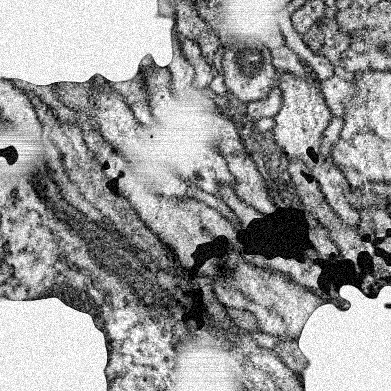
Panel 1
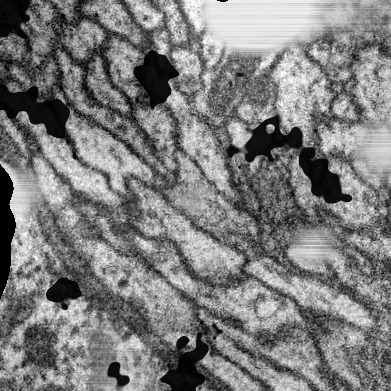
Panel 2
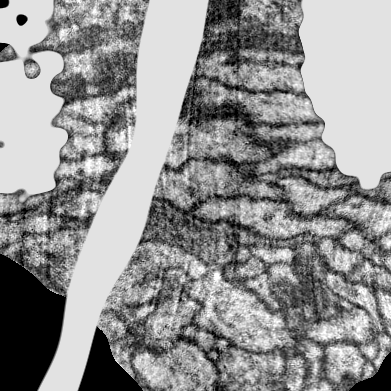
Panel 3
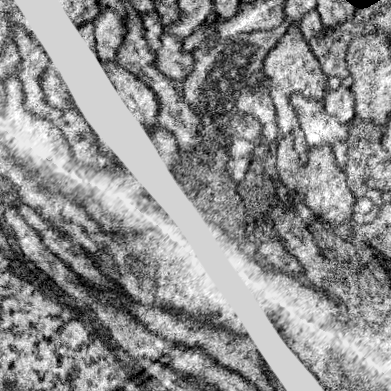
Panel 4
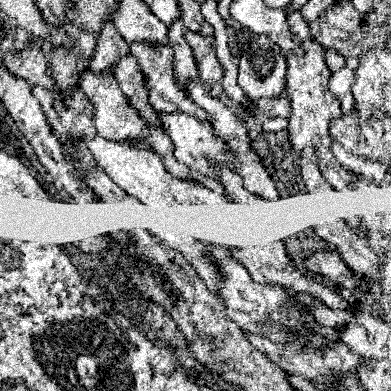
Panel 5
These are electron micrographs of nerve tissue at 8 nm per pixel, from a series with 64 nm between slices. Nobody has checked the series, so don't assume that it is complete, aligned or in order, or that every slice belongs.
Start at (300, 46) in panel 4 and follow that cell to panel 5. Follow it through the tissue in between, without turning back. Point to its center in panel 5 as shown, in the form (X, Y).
(313, 106)

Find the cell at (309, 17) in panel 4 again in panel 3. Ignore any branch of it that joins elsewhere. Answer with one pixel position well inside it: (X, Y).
(294, 379)

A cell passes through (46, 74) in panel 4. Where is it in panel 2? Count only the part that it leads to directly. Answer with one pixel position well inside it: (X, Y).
(97, 83)

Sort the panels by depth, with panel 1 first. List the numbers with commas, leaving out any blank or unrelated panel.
1, 5, 3, 2, 4

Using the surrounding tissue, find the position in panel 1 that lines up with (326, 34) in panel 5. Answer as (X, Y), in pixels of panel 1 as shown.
(313, 44)

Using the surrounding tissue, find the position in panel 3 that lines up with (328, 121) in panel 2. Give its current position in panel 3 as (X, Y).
(205, 320)

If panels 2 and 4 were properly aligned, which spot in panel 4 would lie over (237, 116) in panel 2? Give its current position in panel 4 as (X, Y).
(235, 104)

